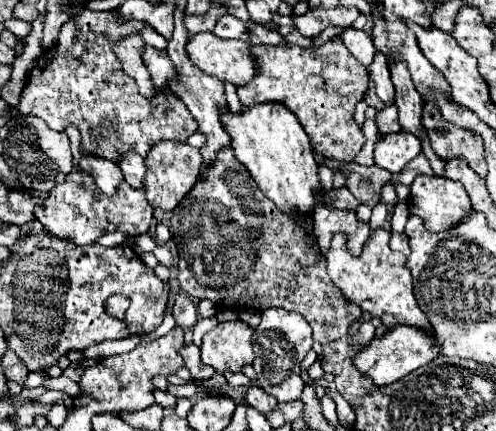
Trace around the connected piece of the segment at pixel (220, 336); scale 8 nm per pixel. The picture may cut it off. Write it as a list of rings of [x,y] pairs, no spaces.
[[[244,321],[218,323],[202,339],[202,363],[212,365],[218,373],[240,371],[244,365],[252,365],[252,333],[254,329],[250,329]]]

